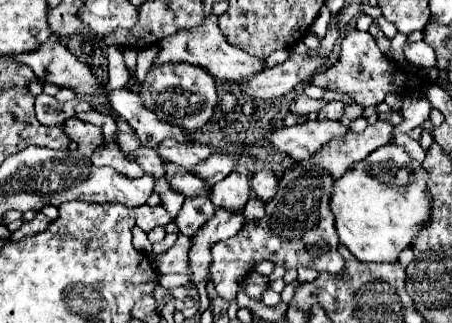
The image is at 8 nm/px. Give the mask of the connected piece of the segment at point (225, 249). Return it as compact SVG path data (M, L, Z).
M295 165L281 177L277 197L265 203L265 215L259 221L249 221L235 237L213 243L211 273L217 293L221 293L225 301L235 299L239 281L253 271L255 263L265 259L285 269L309 267L319 273L327 271L335 275L343 271L345 261L337 251L339 237L335 231L335 217L329 209L333 183L335 177L329 177L329 173Z

